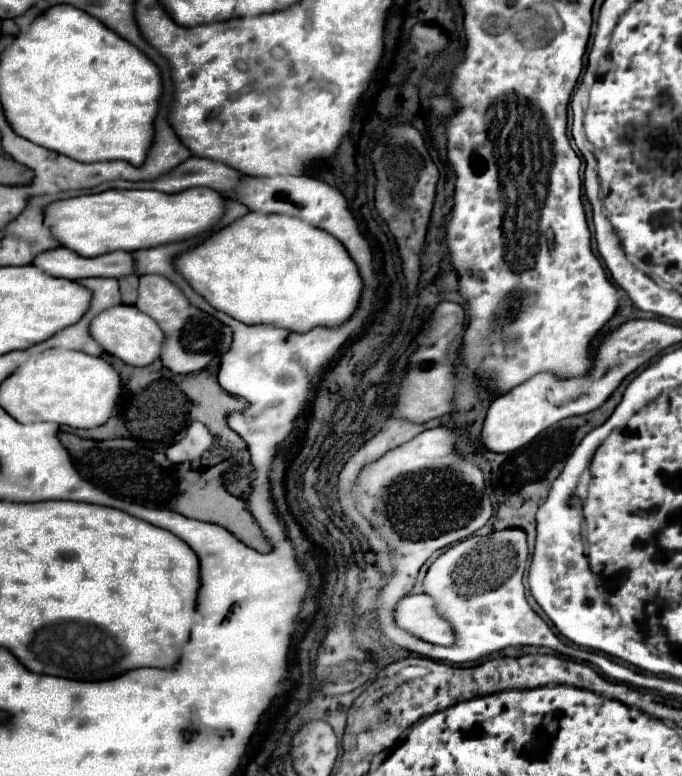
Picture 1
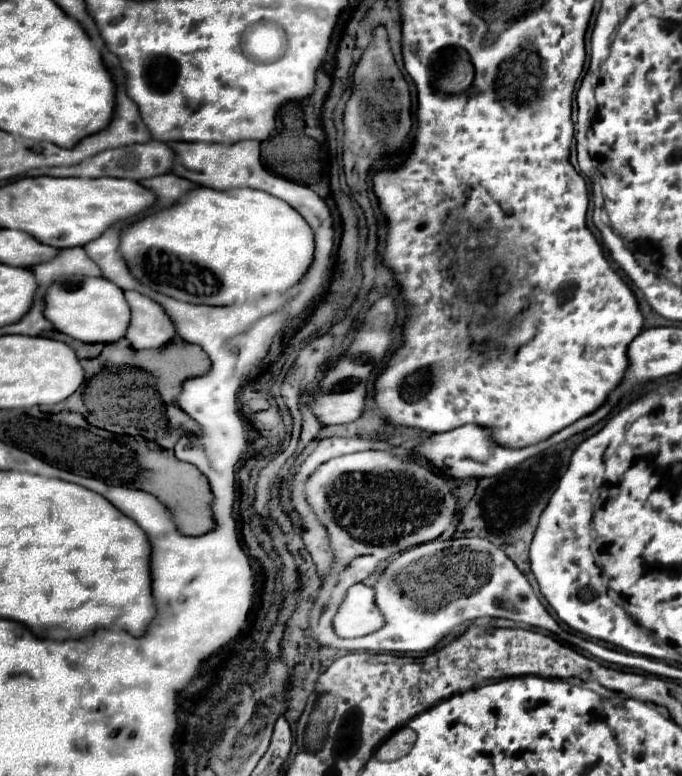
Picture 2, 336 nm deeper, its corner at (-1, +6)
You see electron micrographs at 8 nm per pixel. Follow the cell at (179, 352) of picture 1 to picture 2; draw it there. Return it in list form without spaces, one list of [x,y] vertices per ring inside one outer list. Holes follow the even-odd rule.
[[[126,291],[124,295],[130,305],[130,325],[124,337],[132,349],[158,349],[176,335],[170,317],[156,301],[138,291]]]

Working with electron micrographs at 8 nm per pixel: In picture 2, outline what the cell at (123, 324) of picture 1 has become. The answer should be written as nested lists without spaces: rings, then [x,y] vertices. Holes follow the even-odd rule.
[[[64,275],[52,281],[44,293],[44,317],[54,329],[84,343],[112,343],[124,337],[130,323],[130,307],[126,305],[122,289],[104,277],[88,275]]]

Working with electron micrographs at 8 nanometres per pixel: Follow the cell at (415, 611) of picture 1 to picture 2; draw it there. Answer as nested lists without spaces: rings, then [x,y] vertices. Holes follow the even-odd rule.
[[[362,583],[352,585],[332,621],[338,637],[362,637],[382,627],[382,615],[374,609],[374,589]]]

